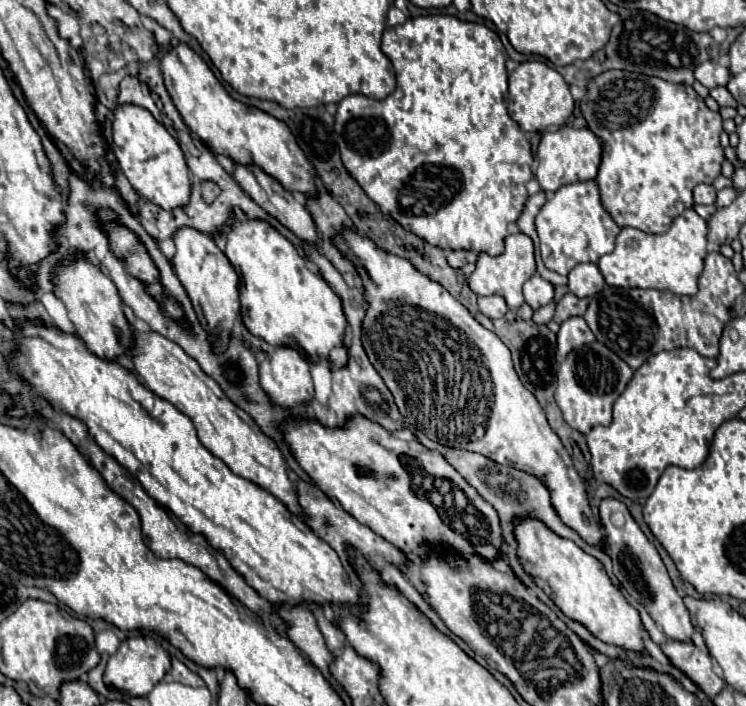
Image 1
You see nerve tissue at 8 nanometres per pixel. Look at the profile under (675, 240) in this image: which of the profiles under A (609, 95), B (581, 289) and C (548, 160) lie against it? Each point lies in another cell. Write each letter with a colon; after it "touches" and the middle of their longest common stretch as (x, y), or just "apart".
A: touches (657, 233)
B: touches (601, 273)
C: apart

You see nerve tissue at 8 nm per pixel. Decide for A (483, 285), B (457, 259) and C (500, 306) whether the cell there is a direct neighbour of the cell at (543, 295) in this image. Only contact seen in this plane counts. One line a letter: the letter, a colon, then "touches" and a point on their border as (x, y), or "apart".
A: touches (523, 286)
B: apart
C: apart

